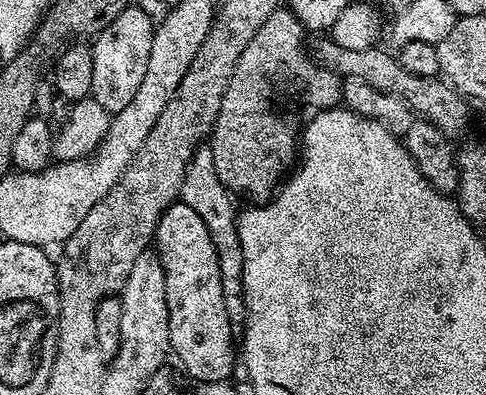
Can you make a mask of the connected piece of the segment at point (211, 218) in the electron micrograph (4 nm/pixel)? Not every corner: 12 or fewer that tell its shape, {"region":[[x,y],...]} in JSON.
{"region":[[196,151],[179,200],[205,222],[221,266],[225,310],[247,322],[232,193],[210,151]]}

